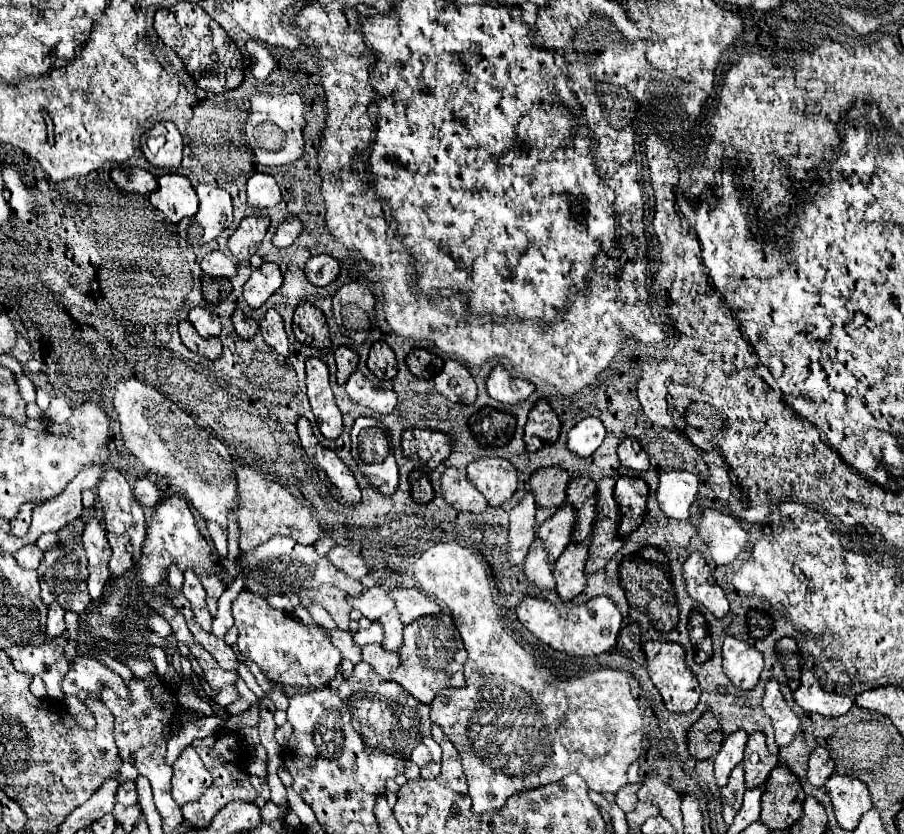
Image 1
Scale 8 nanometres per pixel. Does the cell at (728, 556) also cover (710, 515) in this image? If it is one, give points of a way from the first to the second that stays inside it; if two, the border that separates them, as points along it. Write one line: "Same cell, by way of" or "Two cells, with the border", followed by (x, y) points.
Same cell, by way of (719, 535)

